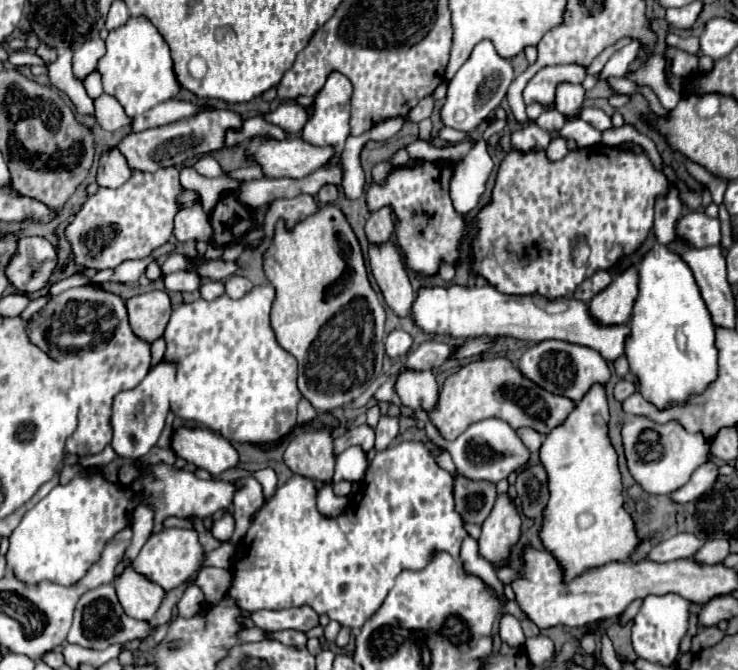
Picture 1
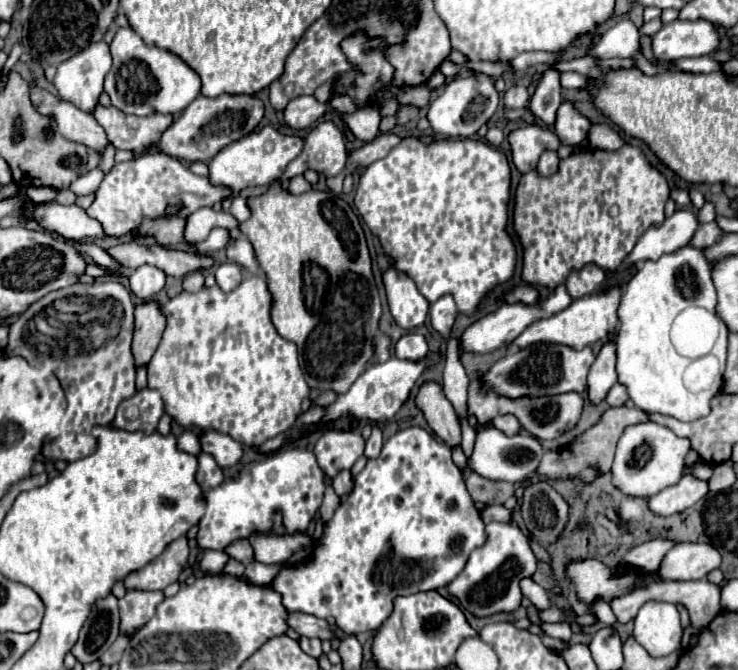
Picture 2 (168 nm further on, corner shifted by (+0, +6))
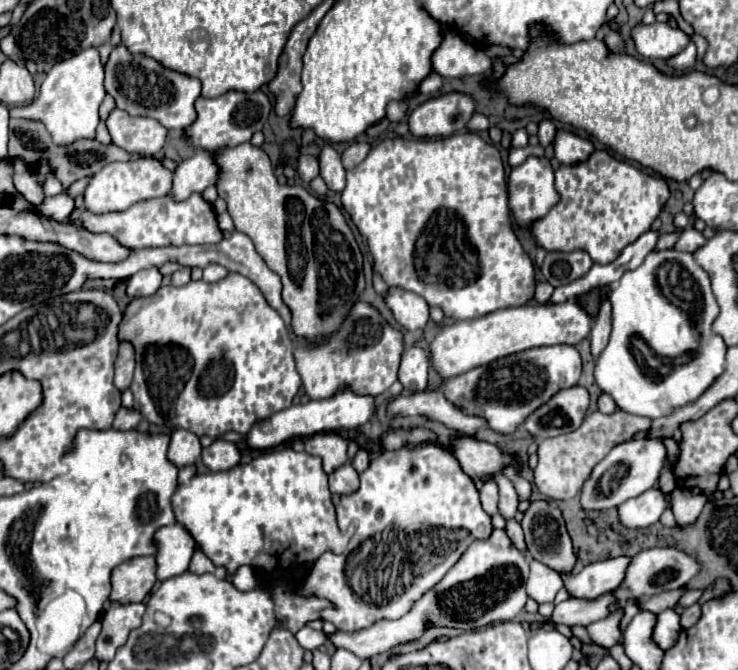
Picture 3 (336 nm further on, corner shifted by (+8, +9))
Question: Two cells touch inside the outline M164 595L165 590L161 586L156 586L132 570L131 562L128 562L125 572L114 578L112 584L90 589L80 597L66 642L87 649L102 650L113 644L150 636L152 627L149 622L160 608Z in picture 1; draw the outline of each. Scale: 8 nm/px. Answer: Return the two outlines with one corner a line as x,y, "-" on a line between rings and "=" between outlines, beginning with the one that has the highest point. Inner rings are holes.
131,562
113,584
124,612
140,622
150,622
164,599
165,590
132,570
=
103,584
90,589
80,597
74,610
74,619
66,642
87,649
102,650
113,644
123,644
127,640
150,636
152,627
149,622
140,622
129,617
121,607
114,584

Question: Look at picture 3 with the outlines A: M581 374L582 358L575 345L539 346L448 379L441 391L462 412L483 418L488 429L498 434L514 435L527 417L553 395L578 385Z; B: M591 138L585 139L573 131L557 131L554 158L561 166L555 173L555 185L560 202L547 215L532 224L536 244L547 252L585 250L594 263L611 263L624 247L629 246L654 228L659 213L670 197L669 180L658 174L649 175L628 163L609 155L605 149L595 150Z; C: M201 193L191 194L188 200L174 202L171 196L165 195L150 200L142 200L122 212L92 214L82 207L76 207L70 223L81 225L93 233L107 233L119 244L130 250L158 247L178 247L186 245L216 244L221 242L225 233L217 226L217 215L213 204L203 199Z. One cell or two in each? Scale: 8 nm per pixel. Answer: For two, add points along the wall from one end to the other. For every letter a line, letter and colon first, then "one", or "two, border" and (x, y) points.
A: one
B: two, border (596, 150), (584, 161), (572, 165), (564, 163), (561, 165)
C: one

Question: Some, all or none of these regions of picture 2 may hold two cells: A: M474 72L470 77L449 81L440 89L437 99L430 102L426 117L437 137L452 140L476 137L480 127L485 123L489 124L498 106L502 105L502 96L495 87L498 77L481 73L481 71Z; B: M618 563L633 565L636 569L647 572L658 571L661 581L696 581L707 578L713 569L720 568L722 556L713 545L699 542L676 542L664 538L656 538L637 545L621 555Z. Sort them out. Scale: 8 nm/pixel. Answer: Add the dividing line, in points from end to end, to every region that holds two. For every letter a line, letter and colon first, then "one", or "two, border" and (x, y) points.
A: one
B: two, border (676, 542), (662, 558), (658, 570)

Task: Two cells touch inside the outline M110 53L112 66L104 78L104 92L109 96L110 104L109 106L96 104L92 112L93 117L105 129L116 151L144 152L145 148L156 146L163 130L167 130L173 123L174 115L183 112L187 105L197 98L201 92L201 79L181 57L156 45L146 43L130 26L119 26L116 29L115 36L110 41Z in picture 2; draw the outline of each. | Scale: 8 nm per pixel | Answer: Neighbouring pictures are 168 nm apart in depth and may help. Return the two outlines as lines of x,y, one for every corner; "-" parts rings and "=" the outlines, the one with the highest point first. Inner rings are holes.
130,26
116,29
110,41
110,53
112,66
104,78
104,92
110,98
110,105
123,113
136,116
180,114
201,92
199,75
181,57
146,43
=
96,104
92,112
95,120
105,129
112,146
118,150
144,152
145,148
155,147
163,130
174,121
170,113
153,113
150,116
136,116
123,113
114,105

